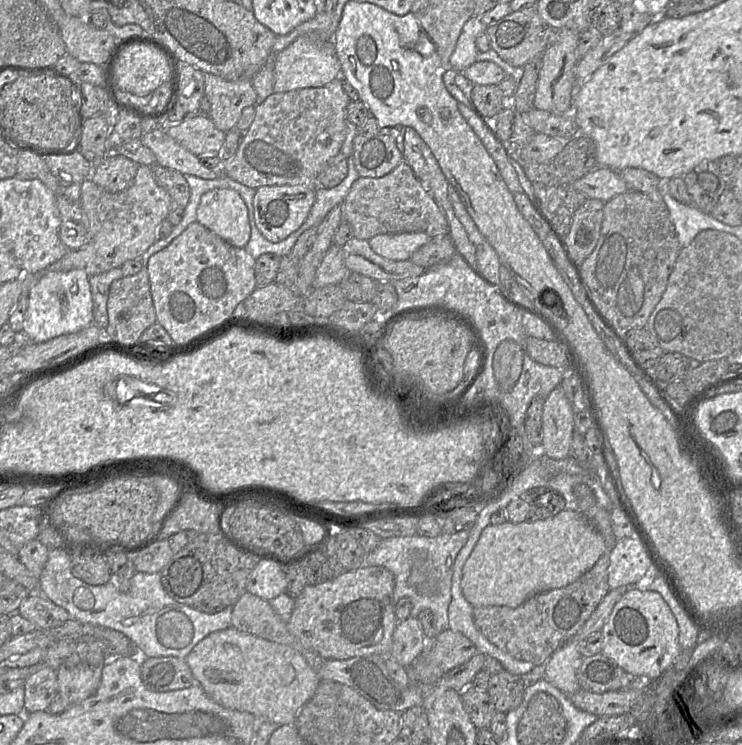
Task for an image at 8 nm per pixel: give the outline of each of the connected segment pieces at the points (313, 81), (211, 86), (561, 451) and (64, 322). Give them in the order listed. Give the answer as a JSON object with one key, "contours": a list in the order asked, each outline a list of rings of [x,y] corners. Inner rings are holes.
{"contours":[[[[304,34],[277,55],[274,64],[274,92],[320,87],[338,78],[341,72],[334,42],[319,40],[316,34]]],[[[204,73],[204,78],[204,94],[211,103],[209,117],[224,132],[234,129],[243,109],[257,101],[251,78],[227,80],[211,73]]],[[[560,385],[551,391],[544,402],[541,425],[540,452],[555,460],[569,456],[574,431],[574,412]]],[[[81,269],[44,272],[30,289],[21,340],[44,342],[60,335],[78,332],[93,323],[93,300],[89,275]]]]}

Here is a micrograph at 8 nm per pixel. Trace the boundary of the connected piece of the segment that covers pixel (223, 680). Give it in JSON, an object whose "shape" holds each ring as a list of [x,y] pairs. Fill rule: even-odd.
{"shape":[[[233,626],[207,635],[194,646],[185,660],[192,670],[195,684],[200,685],[213,701],[228,709],[248,712],[258,721],[270,721],[278,726],[294,725],[300,709],[321,681],[316,671],[293,648],[241,632]]]}

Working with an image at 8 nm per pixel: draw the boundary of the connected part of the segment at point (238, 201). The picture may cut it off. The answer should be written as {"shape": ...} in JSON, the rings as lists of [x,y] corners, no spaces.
{"shape":[[[216,188],[201,196],[197,221],[233,246],[245,248],[251,236],[248,208],[240,194]]]}

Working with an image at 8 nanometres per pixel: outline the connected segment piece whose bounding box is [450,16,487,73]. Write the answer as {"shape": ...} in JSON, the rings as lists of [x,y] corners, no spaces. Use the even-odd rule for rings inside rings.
{"shape":[[[473,16],[463,26],[456,47],[450,57],[450,67],[462,73],[476,62],[478,49],[476,38],[485,32],[486,28],[480,18]]]}

